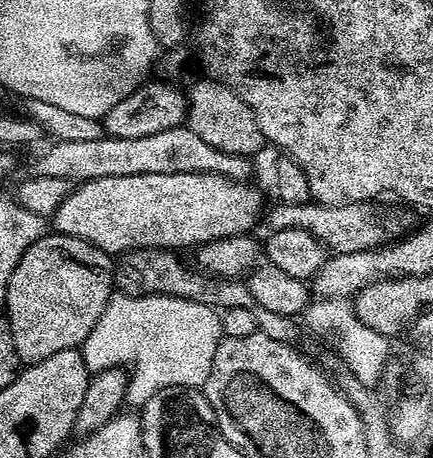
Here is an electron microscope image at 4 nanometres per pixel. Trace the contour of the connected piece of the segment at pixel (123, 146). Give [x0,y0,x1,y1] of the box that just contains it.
[38,124,251,182]

